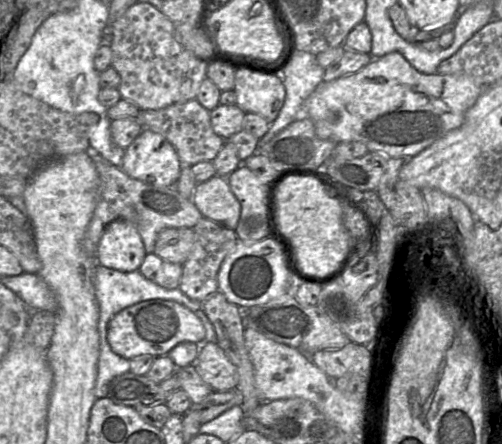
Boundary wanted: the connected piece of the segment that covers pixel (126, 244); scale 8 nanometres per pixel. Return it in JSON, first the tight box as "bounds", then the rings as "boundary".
{"bounds":[96,219,147,272],"boundary":[[[127,219],[109,223],[98,243],[96,262],[121,272],[137,271],[147,255],[140,234]]]}

